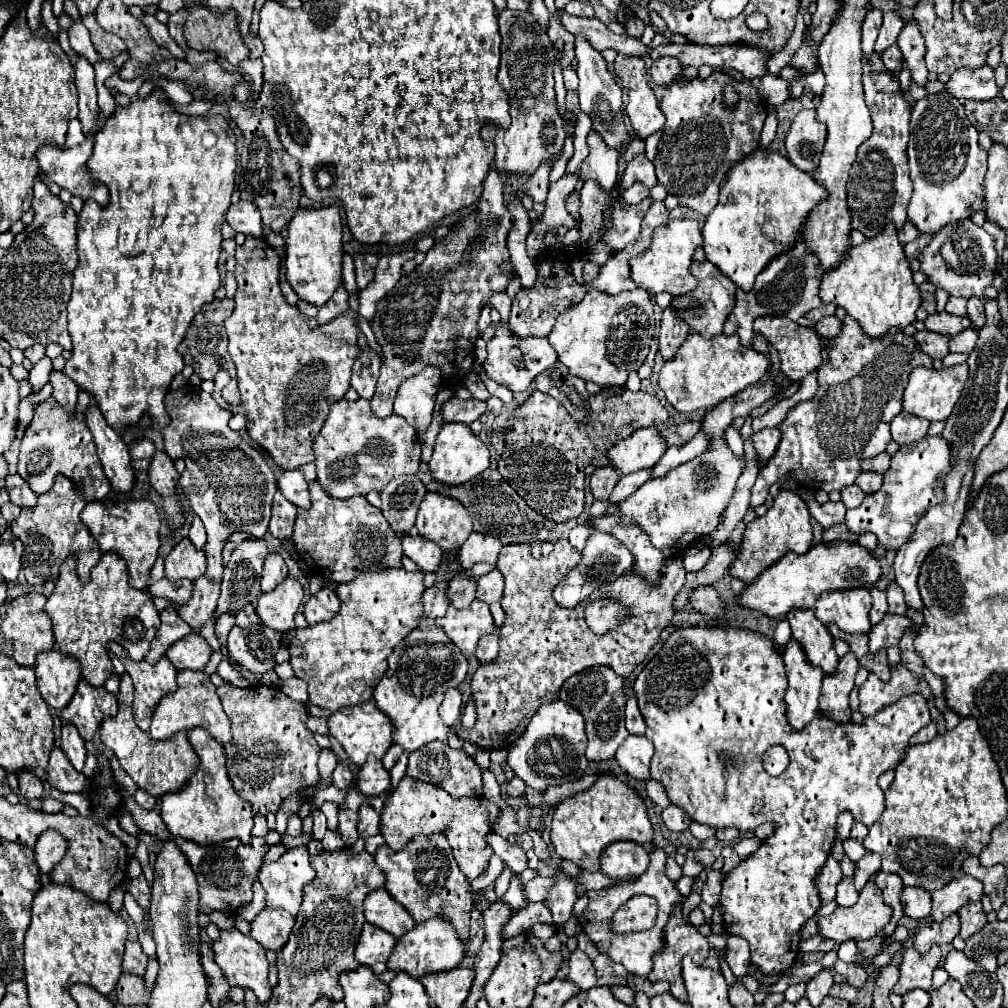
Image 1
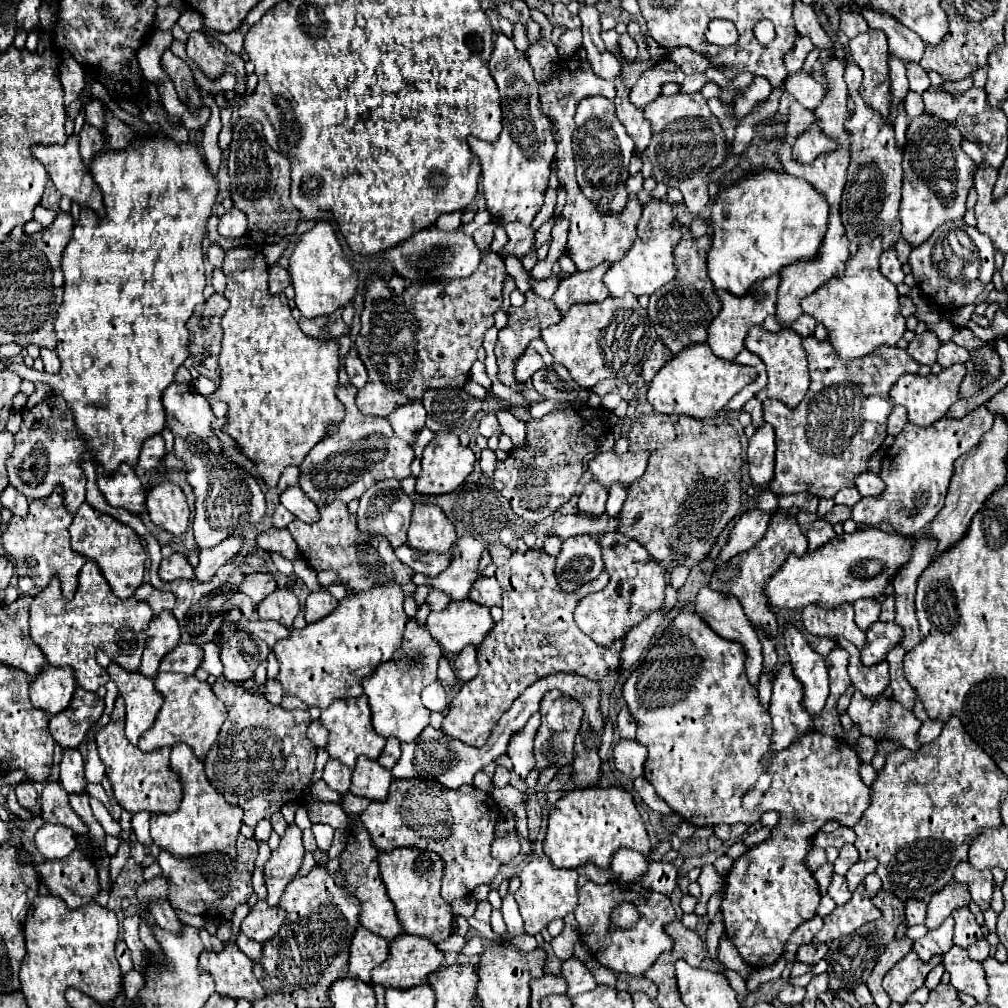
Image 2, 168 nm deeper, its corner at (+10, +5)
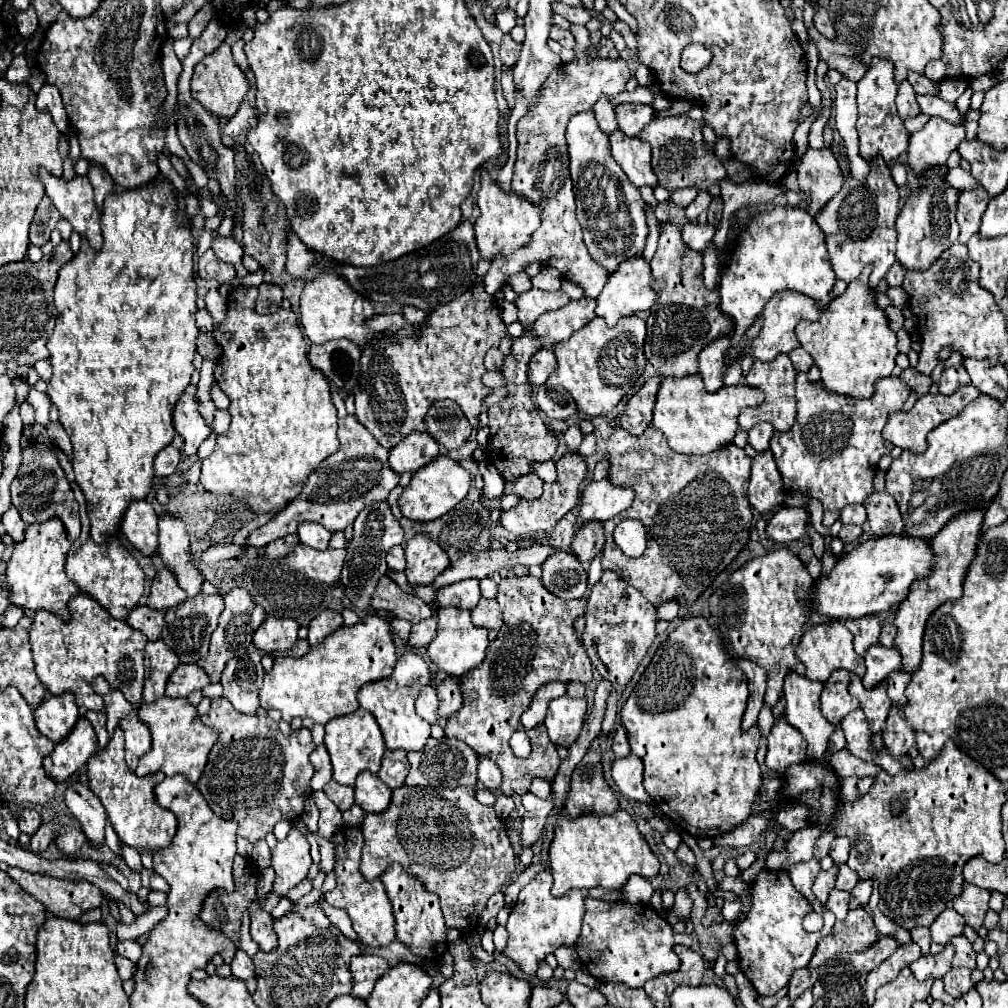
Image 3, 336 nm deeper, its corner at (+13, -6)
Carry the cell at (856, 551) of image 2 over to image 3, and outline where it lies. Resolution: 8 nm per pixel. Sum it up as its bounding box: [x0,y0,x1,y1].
[813,536,933,620]

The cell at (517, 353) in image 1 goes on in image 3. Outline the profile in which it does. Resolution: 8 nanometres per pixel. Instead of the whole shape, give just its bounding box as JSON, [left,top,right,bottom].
[529,350,557,386]

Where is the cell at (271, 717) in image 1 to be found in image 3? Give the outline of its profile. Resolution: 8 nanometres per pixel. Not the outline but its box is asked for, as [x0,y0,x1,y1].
[197,698,315,844]

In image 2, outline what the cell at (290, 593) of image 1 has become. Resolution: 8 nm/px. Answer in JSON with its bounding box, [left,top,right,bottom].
[256,589,298,627]

